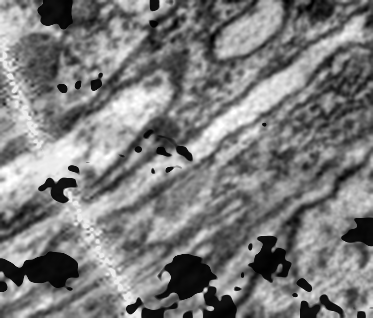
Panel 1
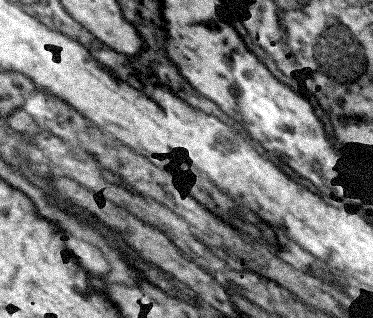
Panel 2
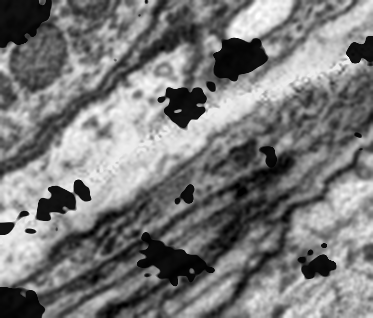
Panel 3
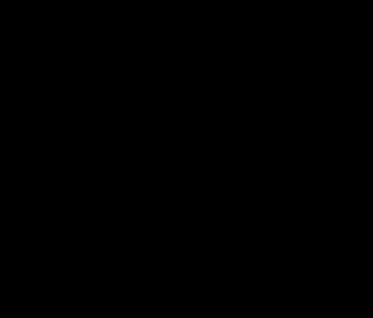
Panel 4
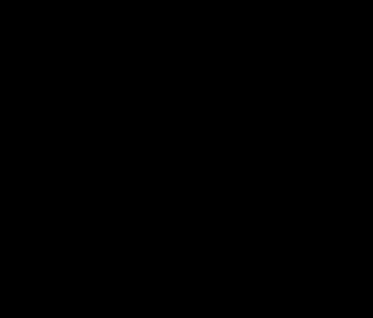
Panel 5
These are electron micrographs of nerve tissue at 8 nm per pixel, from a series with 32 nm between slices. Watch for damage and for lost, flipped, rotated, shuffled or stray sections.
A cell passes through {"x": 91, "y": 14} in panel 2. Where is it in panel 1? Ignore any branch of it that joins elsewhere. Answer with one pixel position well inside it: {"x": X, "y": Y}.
{"x": 251, "y": 30}

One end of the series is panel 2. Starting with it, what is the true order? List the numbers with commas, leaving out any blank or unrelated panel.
2, 3, 1

